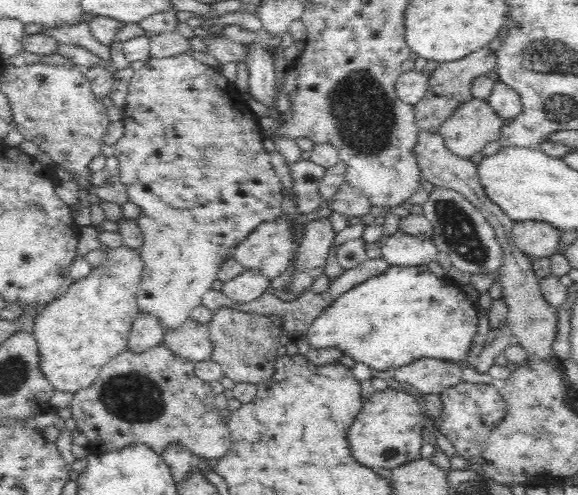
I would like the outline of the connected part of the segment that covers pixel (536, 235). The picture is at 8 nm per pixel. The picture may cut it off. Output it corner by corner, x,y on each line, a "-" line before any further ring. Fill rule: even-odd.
526,220
516,222
512,229
518,251
529,256
549,257
558,252
562,232
547,222

